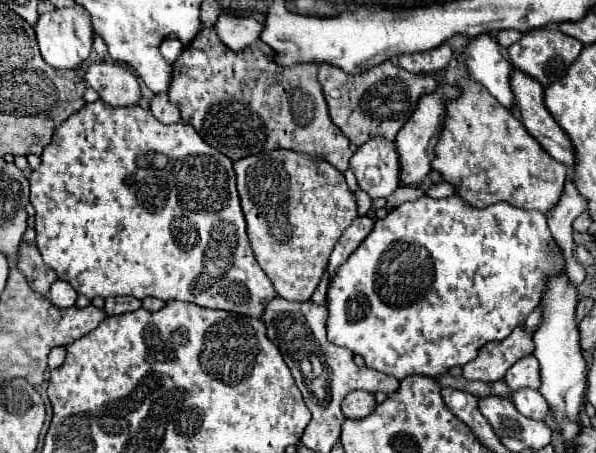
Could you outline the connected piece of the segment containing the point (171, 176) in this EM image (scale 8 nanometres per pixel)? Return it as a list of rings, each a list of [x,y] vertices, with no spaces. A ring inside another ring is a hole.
[[[103,100],[85,104],[79,112],[71,114],[59,128],[55,130],[55,136],[51,138],[51,144],[41,152],[41,166],[31,172],[29,176],[29,188],[31,188],[31,204],[35,208],[35,232],[37,232],[37,248],[41,252],[43,262],[55,270],[59,280],[67,280],[77,294],[87,296],[89,300],[95,296],[109,298],[109,296],[135,296],[139,300],[151,296],[151,298],[161,298],[165,302],[169,300],[183,300],[183,302],[193,302],[203,308],[217,308],[217,310],[227,310],[235,314],[245,314],[251,318],[259,318],[263,314],[263,308],[269,300],[275,298],[275,288],[269,282],[267,274],[259,268],[253,250],[247,240],[247,230],[245,230],[245,218],[241,212],[239,196],[237,196],[237,186],[235,186],[235,172],[233,172],[233,162],[211,148],[197,132],[191,128],[191,124],[185,122],[175,122],[175,124],[161,124],[155,120],[155,116],[137,106],[131,104],[127,108],[111,108]],[[207,242],[209,242],[209,270],[207,270]]]

